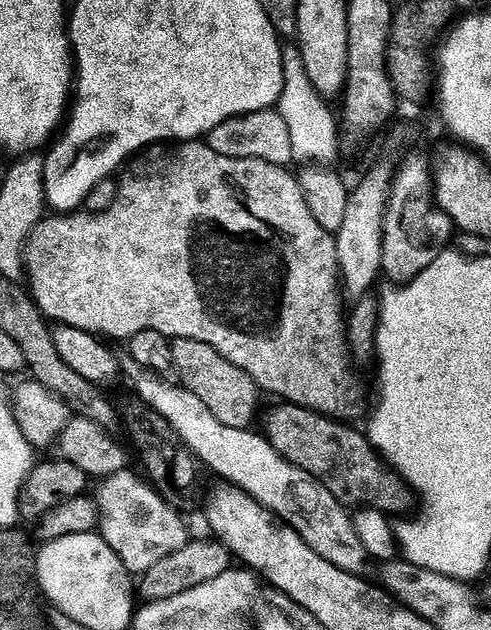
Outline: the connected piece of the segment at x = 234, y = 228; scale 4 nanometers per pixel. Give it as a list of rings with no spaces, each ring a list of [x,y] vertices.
[[[196,139],[194,141],[181,141],[174,145],[171,143],[160,143],[157,145],[148,145],[146,149],[135,154],[122,166],[121,172],[117,177],[116,197],[109,207],[99,212],[88,211],[72,211],[70,213],[59,213],[58,215],[44,215],[39,218],[39,222],[33,227],[33,231],[27,237],[27,243],[23,246],[23,264],[25,266],[26,280],[31,280],[29,284],[29,292],[35,306],[43,314],[44,318],[50,319],[52,322],[60,325],[68,325],[74,329],[84,329],[87,333],[102,334],[104,338],[123,337],[129,339],[133,335],[137,335],[137,331],[145,331],[152,329],[161,335],[165,335],[168,339],[184,337],[185,339],[197,339],[201,343],[209,343],[209,347],[213,347],[213,351],[217,351],[221,355],[225,355],[225,359],[229,359],[229,363],[233,363],[233,367],[241,367],[241,371],[245,371],[245,375],[249,375],[249,379],[253,379],[255,384],[259,386],[264,394],[276,393],[276,398],[282,399],[284,402],[300,405],[306,409],[312,409],[315,413],[323,413],[327,417],[336,419],[351,419],[347,417],[355,417],[363,409],[363,393],[359,390],[359,381],[355,378],[353,370],[347,366],[349,362],[347,337],[344,333],[345,328],[345,304],[344,298],[341,296],[341,280],[339,273],[338,251],[335,246],[335,237],[332,230],[321,227],[321,223],[317,223],[317,219],[313,219],[313,211],[309,211],[309,203],[305,203],[305,195],[299,186],[299,178],[294,172],[290,173],[290,168],[274,165],[273,163],[265,163],[265,159],[249,159],[248,157],[230,157],[229,155],[217,155],[217,151],[213,151],[207,146],[206,140]]]

